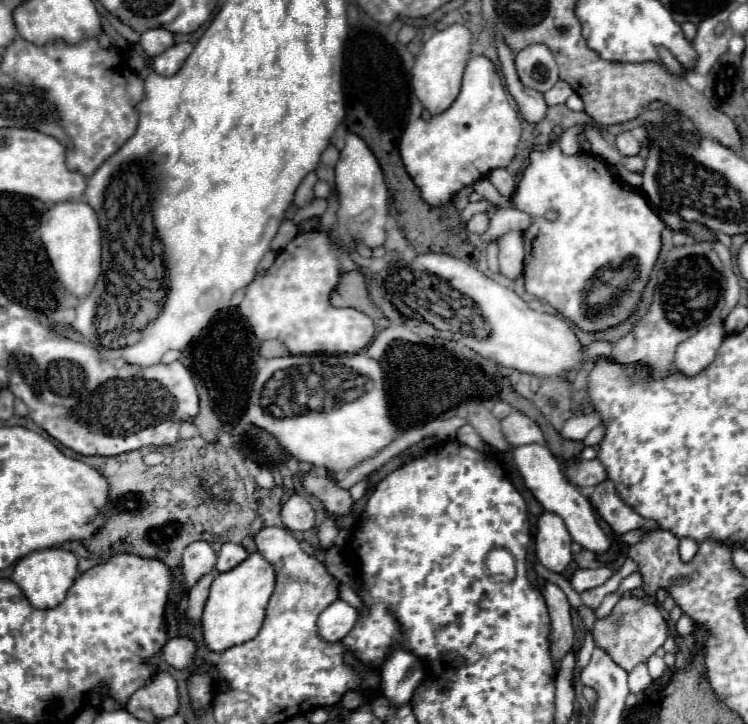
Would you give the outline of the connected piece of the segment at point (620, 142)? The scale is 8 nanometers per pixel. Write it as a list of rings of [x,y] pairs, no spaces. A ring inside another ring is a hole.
[[[623,132],[617,136],[617,142],[615,142],[617,150],[623,154],[623,156],[637,156],[641,152],[641,142],[637,142],[631,132]]]

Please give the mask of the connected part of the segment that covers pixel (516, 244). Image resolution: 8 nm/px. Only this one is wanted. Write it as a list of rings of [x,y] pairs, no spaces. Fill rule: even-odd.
[[[509,232],[499,238],[499,272],[509,278],[517,280],[523,272],[523,232]]]

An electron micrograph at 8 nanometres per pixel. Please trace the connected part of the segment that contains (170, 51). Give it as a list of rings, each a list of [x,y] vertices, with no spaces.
[[[189,42],[175,44],[175,46],[167,48],[163,54],[153,58],[153,70],[161,76],[173,76],[185,64],[185,58],[191,52],[193,52],[193,44],[189,44]]]

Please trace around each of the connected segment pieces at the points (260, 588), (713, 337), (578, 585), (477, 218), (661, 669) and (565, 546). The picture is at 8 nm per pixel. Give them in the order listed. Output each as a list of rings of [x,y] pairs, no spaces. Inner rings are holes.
[[[259,552],[249,554],[249,558],[243,560],[239,566],[235,566],[233,570],[215,574],[201,614],[201,632],[205,646],[213,652],[225,652],[233,646],[239,646],[255,638],[265,620],[265,608],[273,594],[273,588],[275,588],[275,570],[269,562],[263,560]]]
[[[721,322],[709,324],[699,330],[689,340],[681,342],[675,354],[675,370],[685,374],[687,378],[697,376],[705,366],[709,366],[715,358],[717,348],[725,338],[725,326]]]
[[[599,566],[595,570],[579,570],[573,578],[571,578],[571,586],[577,592],[583,592],[587,588],[595,588],[605,584],[609,578],[613,576],[613,568],[611,566]]]
[[[481,212],[481,214],[475,214],[475,216],[469,220],[467,230],[469,230],[469,232],[475,232],[475,234],[481,234],[487,226],[489,226],[489,216],[487,216],[487,212]]]
[[[651,656],[649,662],[647,662],[647,668],[649,668],[649,674],[651,674],[651,678],[653,678],[655,682],[657,682],[657,680],[665,674],[665,670],[667,670],[663,658],[659,658],[659,656]]]
[[[543,512],[537,522],[535,548],[539,562],[551,572],[563,572],[571,562],[571,536],[561,516]]]

